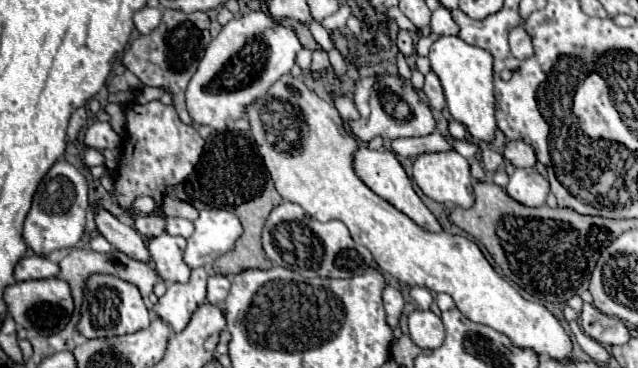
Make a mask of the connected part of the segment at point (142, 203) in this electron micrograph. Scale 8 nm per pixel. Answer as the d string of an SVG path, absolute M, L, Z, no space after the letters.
M140 196L140 198L136 198L136 202L134 202L134 208L136 208L136 214L138 216L146 216L146 214L150 214L148 210L154 210L158 204L150 198L150 196Z

